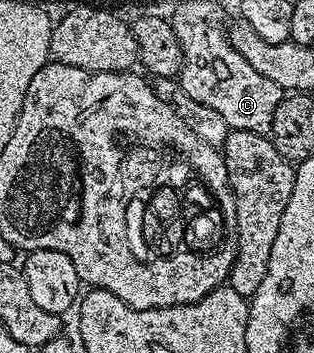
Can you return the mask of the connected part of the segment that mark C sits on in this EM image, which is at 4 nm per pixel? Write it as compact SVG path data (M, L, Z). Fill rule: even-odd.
M205 34L188 55L181 68L179 81L183 92L191 96L191 100L199 100L199 104L207 104L207 108L219 112L223 120L227 120L230 130L255 132L268 135L273 128L275 108L279 108L283 92L279 84L267 80L260 72L255 72L251 64L230 44L228 37L221 34Z

